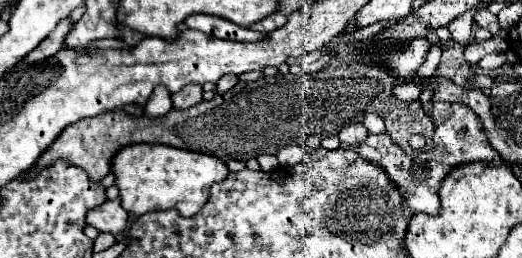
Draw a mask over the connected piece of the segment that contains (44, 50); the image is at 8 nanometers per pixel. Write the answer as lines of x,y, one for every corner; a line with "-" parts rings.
64,19
34,51
30,51
30,55
24,57
24,61
40,63
46,61
50,55
56,55
62,49
62,39
68,35
68,31
70,31
70,19

